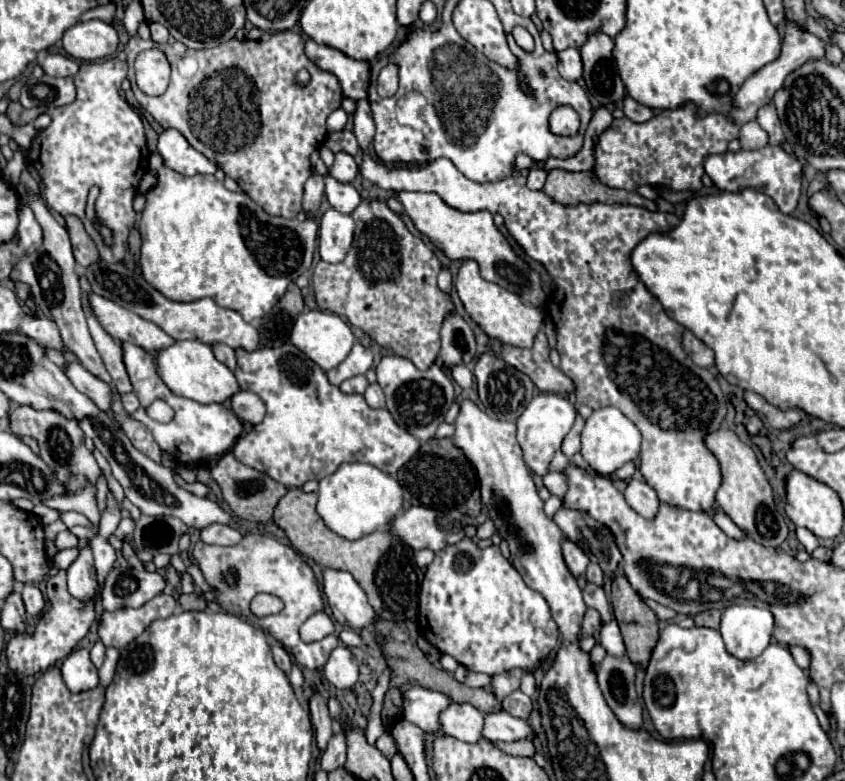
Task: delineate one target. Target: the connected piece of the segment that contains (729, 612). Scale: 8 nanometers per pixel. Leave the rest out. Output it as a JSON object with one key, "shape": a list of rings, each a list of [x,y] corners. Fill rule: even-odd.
{"shape":[[[732,605],[722,613],[720,633],[726,651],[738,659],[758,657],[770,643],[774,617],[768,609]]]}

